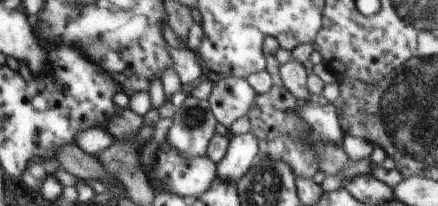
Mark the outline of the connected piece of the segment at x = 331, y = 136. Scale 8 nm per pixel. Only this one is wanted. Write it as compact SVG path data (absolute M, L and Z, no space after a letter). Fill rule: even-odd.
M306 101L304 106L296 108L296 114L302 120L307 120L313 132L318 132L324 142L330 142L334 146L343 146L343 140L346 134L339 125L333 103L317 106Z

